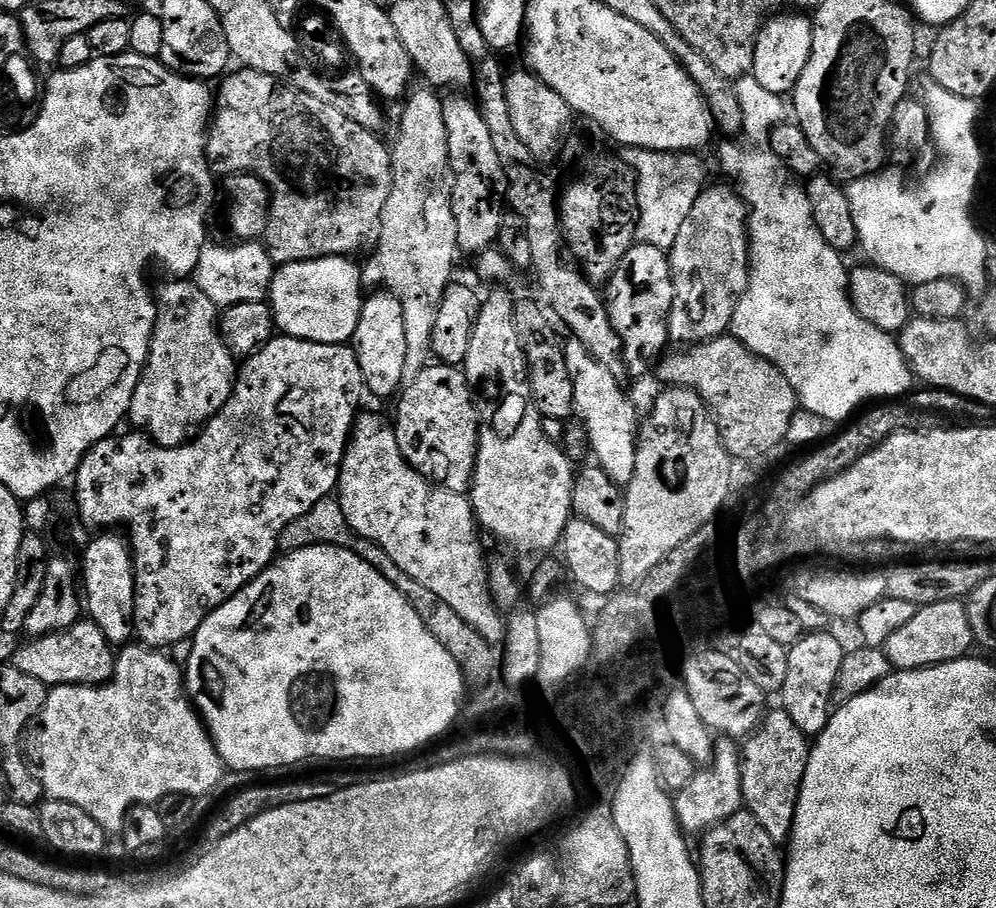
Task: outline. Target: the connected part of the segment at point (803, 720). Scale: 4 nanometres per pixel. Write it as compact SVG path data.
M831 631L813 632L800 637L800 641L788 648L786 662L786 682L778 693L784 699L782 710L794 718L794 726L802 730L804 735L815 738L823 728L829 727L830 713L834 708L832 695L838 682L838 670L842 670L842 662L846 651Z

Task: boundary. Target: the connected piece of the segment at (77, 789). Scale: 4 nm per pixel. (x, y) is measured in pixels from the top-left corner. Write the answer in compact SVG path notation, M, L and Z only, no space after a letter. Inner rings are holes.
M139 642L131 646L124 646L118 652L118 671L107 684L57 684L47 693L45 698L42 719L44 718L44 733L40 736L40 768L38 775L45 793L51 799L62 802L74 802L74 806L82 806L98 826L109 834L120 834L123 830L123 820L127 811L137 804L159 805L163 796L204 796L211 788L220 788L220 780L226 775L226 765L221 760L218 750L214 746L212 737L204 727L200 713L196 711L187 691L186 676L174 661L163 651L149 648Z

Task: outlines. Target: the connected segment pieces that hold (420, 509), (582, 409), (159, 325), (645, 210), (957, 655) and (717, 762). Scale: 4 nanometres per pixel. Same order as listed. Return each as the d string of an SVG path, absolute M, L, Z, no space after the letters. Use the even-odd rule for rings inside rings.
M361 411L352 426L348 449L344 452L344 461L340 467L338 499L342 514L346 514L346 522L350 522L359 536L386 550L386 554L390 554L390 558L394 558L394 562L398 562L398 566L410 574L410 578L422 582L426 590L436 595L439 603L450 606L450 610L474 626L474 630L478 630L486 642L494 646L503 645L508 621L492 597L492 587L488 585L490 564L484 561L484 548L480 545L479 536L481 533L478 531L476 515L472 512L471 499L463 492L451 492L416 473L398 446L395 427L389 421L387 424L376 412Z
M569 339L564 344L564 357L574 382L574 414L587 430L591 455L615 484L626 488L634 474L640 416L637 416L633 404L622 390L621 381L593 358L582 342Z
M172 278L155 293L156 329L152 349L132 395L127 419L131 427L157 444L176 448L186 444L232 396L237 361L220 336L218 309L188 278Z
M624 148L622 159L636 181L636 197L640 219L636 221L636 238L639 243L670 250L682 222L690 215L694 202L706 187L704 164L699 155L691 152L655 152L645 148Z
M947 600L917 607L914 618L910 618L910 622L906 622L906 626L899 628L891 638L886 638L883 650L893 669L909 672L965 659L971 648L974 648L974 641L967 607L959 600Z
M717 739L712 746L710 763L696 771L694 778L690 778L690 786L675 793L676 821L680 823L681 829L685 833L703 834L715 824L721 824L723 820L744 808L742 770L740 769L741 755L741 745L735 739Z

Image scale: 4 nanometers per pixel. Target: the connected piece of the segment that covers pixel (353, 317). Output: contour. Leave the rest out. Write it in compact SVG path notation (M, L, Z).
M347 256L300 260L275 269L270 303L283 335L323 344L348 344L355 337L366 292L360 289L360 268Z

